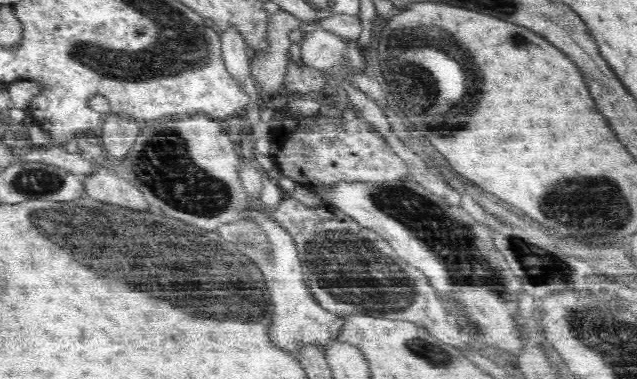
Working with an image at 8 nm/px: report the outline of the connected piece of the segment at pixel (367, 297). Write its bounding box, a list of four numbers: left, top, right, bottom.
[270,194,475,349]

